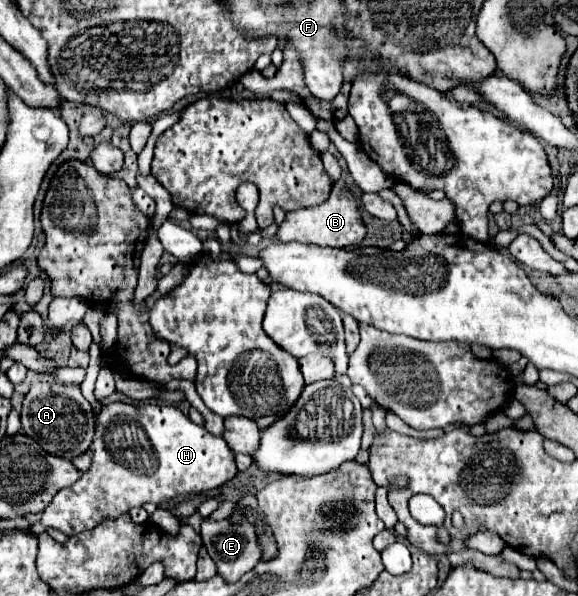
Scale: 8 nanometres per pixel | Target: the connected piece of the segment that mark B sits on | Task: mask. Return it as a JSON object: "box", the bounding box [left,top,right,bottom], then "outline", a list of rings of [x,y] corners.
{"box":[277,179,367,247],"outline":[[[339,179],[335,183],[335,189],[331,191],[329,199],[321,205],[313,207],[303,207],[297,211],[289,211],[285,215],[285,221],[277,229],[277,239],[283,243],[289,241],[299,241],[299,243],[313,243],[313,245],[323,245],[323,247],[357,247],[363,237],[367,235],[363,217],[359,213],[359,205],[355,201],[355,195],[349,191],[347,183]]]}

